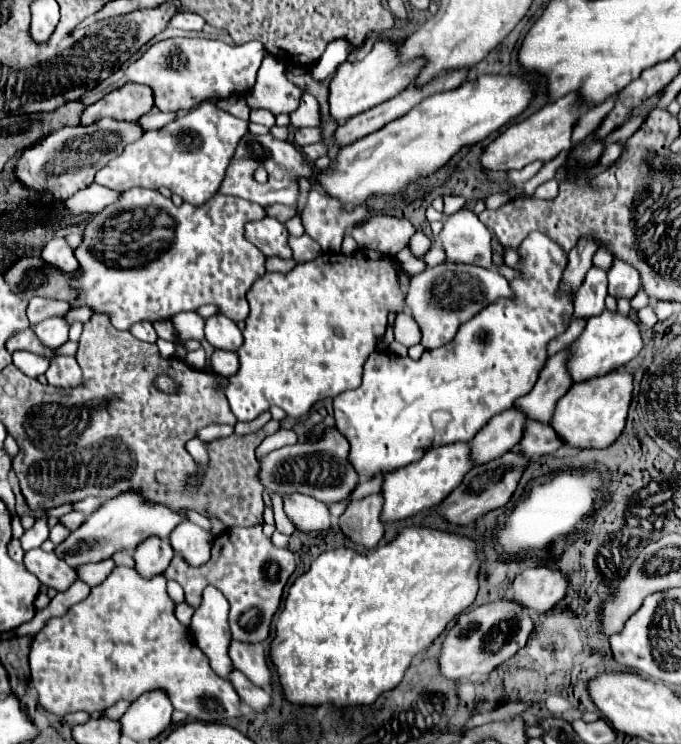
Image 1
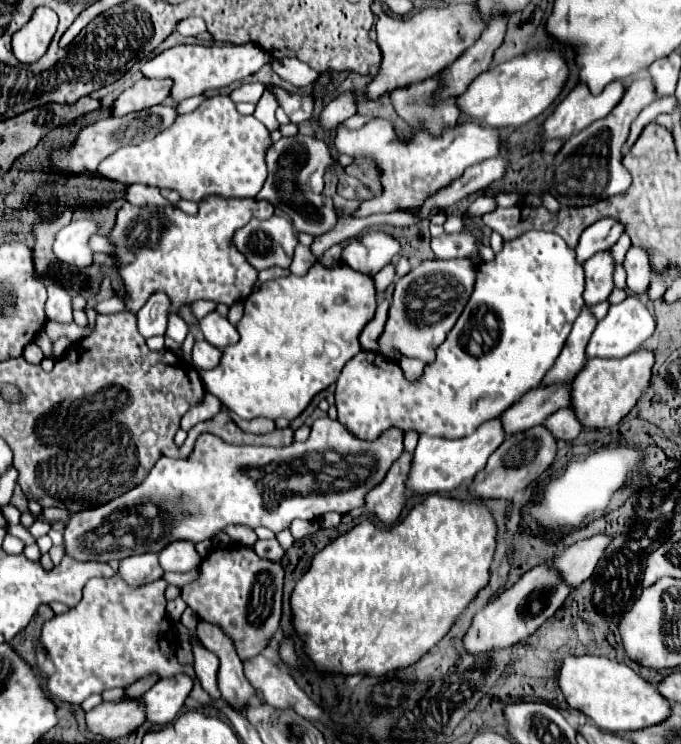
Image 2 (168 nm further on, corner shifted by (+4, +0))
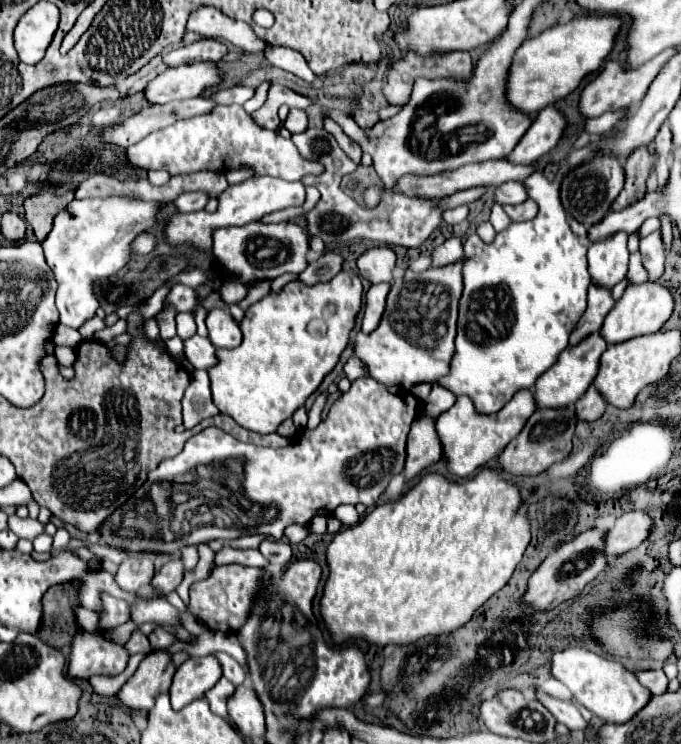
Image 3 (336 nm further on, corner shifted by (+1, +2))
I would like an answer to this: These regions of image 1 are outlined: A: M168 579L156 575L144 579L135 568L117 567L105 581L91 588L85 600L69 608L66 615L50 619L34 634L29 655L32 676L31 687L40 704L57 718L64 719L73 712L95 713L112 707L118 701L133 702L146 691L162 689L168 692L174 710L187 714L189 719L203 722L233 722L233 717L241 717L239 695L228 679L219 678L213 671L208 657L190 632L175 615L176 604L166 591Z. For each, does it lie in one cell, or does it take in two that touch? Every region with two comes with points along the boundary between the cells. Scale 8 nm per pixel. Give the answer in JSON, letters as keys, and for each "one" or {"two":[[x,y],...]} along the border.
{"A":"one"}

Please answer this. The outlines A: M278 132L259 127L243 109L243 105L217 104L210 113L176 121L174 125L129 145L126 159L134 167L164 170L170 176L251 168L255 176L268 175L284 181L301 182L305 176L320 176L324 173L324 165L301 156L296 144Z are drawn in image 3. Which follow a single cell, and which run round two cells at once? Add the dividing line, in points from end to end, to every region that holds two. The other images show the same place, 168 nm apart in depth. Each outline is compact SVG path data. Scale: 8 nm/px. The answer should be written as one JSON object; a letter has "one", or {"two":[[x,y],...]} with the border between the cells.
{"A":"one"}

